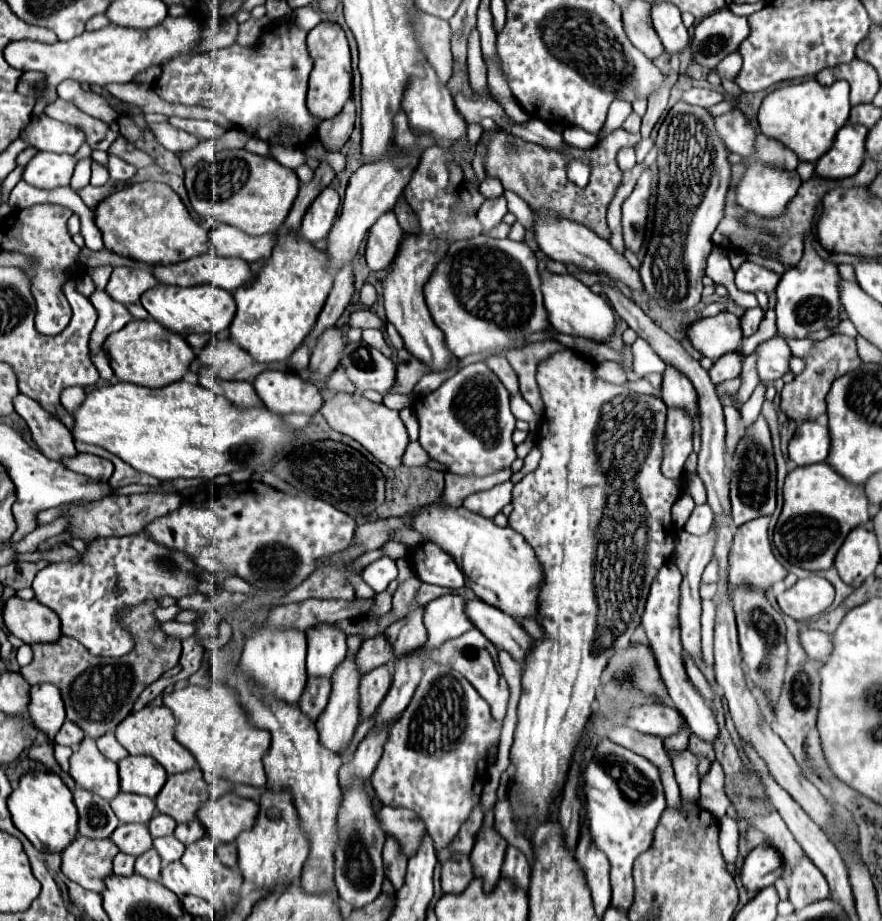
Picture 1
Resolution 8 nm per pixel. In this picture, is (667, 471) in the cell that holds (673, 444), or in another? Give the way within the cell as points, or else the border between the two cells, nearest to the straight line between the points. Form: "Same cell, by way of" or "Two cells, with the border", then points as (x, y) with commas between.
Same cell, by way of (673, 474)

